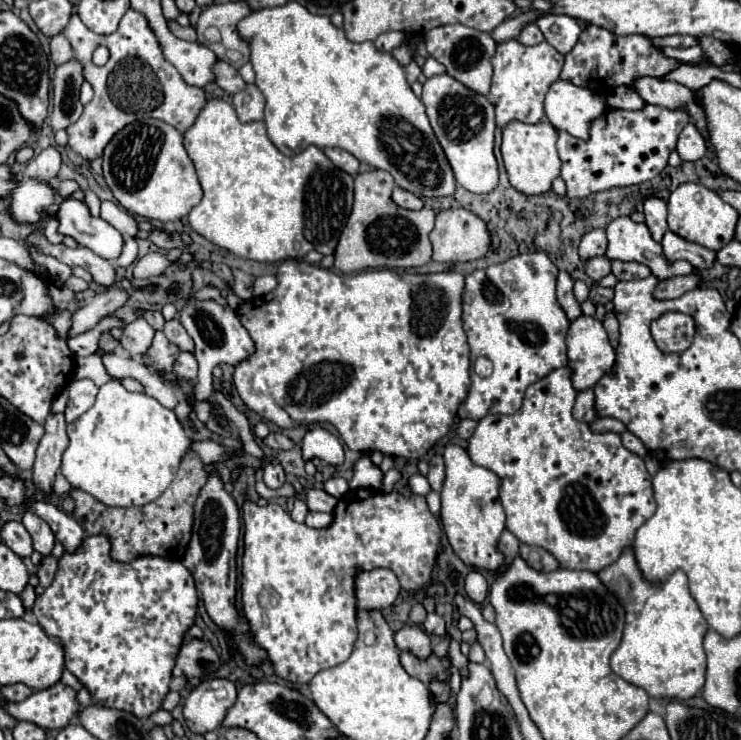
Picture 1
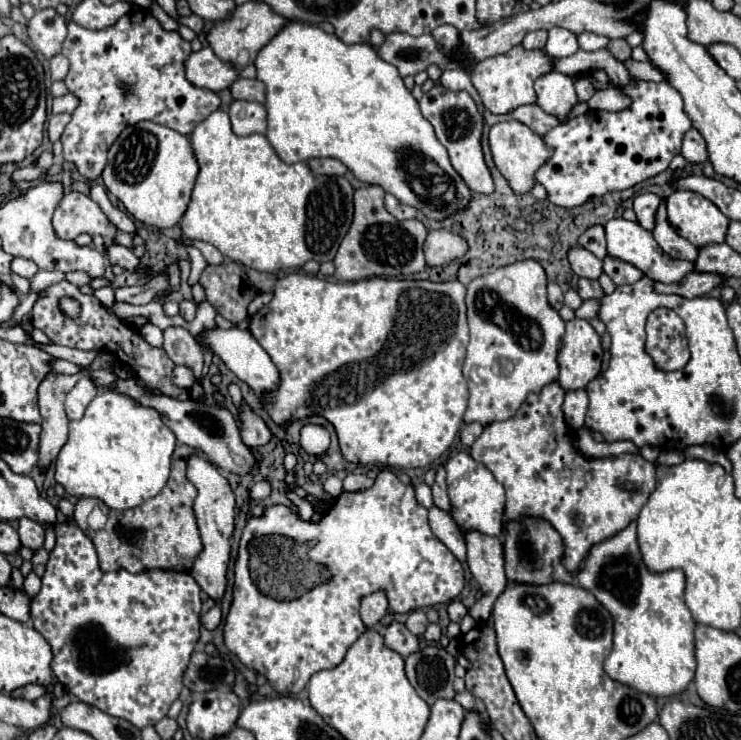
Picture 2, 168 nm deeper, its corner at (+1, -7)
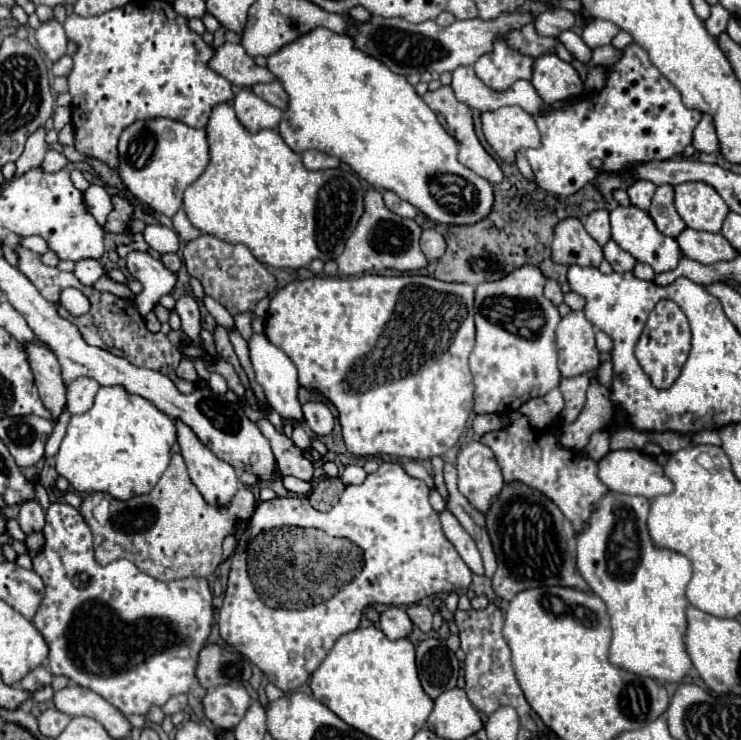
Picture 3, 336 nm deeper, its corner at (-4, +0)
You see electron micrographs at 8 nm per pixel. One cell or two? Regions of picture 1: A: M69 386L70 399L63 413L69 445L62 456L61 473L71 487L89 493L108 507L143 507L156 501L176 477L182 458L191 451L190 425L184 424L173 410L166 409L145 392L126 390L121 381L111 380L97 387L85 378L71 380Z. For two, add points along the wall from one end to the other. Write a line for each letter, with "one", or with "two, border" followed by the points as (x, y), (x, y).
A: two, border (99, 387), (94, 402), (67, 424)

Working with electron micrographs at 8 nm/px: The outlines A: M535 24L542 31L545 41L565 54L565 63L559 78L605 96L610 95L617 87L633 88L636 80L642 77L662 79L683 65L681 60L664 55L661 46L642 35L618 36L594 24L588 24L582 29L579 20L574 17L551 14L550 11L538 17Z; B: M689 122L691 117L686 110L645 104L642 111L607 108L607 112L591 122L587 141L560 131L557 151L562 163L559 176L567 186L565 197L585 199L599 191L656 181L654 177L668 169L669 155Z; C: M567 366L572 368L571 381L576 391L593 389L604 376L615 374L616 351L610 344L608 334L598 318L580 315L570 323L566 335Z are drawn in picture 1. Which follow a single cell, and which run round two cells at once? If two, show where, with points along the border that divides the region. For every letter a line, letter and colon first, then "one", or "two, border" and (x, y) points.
A: two, border (582, 29), (573, 46), (568, 52), (564, 53)
B: one
C: one

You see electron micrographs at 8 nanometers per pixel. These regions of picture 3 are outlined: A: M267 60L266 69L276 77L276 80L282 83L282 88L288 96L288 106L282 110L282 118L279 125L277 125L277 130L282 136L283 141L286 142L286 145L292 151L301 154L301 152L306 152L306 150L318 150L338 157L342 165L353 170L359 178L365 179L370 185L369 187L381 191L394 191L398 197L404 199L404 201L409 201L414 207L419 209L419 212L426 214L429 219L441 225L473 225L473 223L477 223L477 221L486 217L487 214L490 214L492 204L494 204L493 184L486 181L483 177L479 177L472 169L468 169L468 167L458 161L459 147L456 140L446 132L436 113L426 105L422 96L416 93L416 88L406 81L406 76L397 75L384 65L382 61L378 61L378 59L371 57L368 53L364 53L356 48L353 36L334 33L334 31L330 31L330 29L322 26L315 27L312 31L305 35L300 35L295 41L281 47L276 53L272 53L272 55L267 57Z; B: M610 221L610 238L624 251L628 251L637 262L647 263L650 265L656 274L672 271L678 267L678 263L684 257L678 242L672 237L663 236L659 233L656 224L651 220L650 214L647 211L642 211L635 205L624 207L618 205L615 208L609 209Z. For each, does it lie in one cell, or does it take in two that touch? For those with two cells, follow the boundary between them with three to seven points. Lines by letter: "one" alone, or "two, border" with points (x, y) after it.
A: one
B: one

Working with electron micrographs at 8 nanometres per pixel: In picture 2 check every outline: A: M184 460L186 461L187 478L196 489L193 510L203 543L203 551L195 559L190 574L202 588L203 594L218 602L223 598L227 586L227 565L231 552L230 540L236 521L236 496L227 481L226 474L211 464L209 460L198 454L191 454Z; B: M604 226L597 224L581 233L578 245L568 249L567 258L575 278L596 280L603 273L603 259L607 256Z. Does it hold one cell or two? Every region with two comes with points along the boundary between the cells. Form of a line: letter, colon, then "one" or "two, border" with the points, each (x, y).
A: one
B: two, border (578, 245), (588, 249), (601, 260)

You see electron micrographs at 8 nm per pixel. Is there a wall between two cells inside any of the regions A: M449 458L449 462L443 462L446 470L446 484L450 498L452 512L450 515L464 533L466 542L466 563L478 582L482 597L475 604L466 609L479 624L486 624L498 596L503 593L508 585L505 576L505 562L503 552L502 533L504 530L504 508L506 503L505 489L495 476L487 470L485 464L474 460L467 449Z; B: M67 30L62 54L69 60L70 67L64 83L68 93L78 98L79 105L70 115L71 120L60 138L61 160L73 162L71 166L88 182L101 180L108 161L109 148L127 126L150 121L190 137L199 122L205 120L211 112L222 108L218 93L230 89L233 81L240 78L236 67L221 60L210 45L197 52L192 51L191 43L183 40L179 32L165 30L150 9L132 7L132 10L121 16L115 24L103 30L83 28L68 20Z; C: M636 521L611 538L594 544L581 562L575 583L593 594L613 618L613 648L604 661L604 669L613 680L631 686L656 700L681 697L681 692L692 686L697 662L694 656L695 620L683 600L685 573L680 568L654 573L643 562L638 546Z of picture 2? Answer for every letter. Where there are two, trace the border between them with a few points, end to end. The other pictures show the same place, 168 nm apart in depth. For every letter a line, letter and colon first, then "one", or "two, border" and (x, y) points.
A: two, border (463, 532), (477, 529), (487, 535), (501, 537)
B: two, border (192, 51), (184, 61), (186, 77), (195, 85), (212, 89), (217, 93)
C: one

